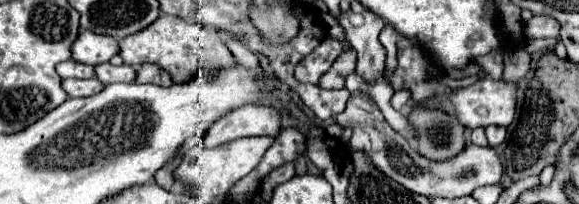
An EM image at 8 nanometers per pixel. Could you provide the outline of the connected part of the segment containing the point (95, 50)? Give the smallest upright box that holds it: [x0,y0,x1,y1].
[72,33,118,65]

